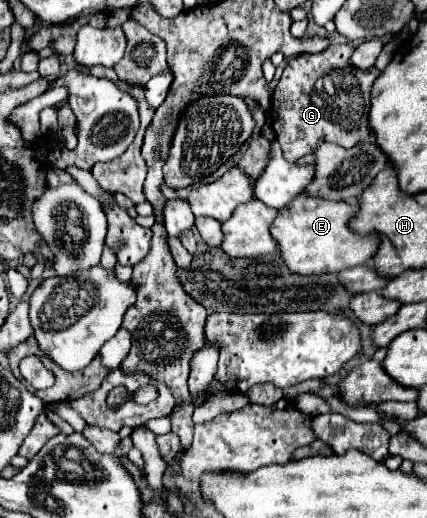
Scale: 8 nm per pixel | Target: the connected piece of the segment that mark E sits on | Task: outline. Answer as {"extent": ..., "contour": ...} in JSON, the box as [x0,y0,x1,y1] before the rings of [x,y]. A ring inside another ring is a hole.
{"extent":[270,193,378,275],"contour":[[[306,193],[294,197],[286,209],[278,211],[270,233],[278,243],[278,251],[290,273],[298,275],[322,275],[322,273],[338,273],[342,269],[350,269],[356,265],[370,263],[378,249],[378,237],[356,235],[348,221],[356,213],[358,205],[324,201],[320,197],[310,197]]]}

